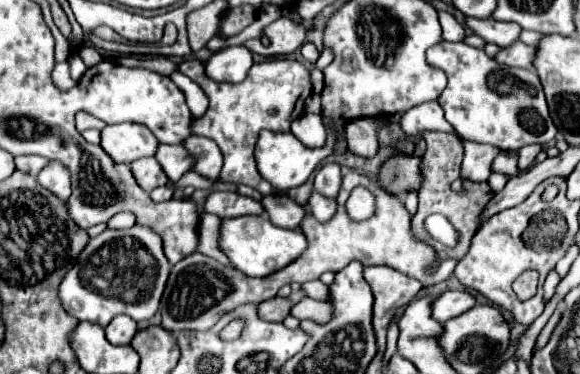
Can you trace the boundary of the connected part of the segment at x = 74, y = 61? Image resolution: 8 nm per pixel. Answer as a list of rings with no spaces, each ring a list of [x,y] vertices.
[[[73,52],[69,58],[67,58],[67,62],[69,62],[69,70],[71,70],[71,78],[77,82],[81,76],[83,76],[83,72],[87,70],[87,66],[83,64],[83,60],[79,58],[79,54],[77,52]]]

